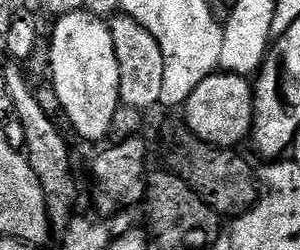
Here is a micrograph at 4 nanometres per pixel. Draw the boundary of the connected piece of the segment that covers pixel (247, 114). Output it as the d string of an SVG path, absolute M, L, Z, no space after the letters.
M218 71L210 75L207 79L203 79L203 83L199 83L199 87L195 87L195 91L191 91L191 95L185 100L183 106L185 112L185 121L188 132L194 133L199 139L203 139L209 145L218 145L220 149L233 149L241 140L250 136L253 128L253 85L246 78Z

